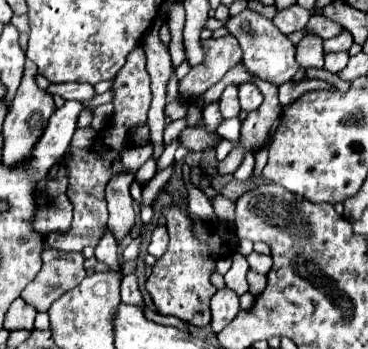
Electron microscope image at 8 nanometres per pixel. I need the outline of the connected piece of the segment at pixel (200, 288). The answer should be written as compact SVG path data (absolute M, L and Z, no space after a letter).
M168 205L162 209L162 215L166 219L170 243L166 253L156 259L152 275L146 281L146 289L162 315L174 315L190 325L204 327L210 323L210 299L216 293L216 287L210 283L210 277L216 269L216 261L236 251L238 237L232 227L214 223L208 227L210 237L206 241L200 241L194 233L196 225L190 213L186 211L186 205Z

